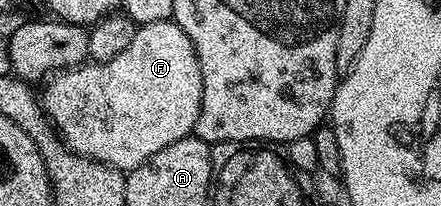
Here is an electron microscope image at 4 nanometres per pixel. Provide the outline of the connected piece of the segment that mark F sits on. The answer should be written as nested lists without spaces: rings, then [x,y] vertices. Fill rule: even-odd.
[[[172,19],[140,25],[123,54],[102,64],[86,62],[64,69],[45,86],[39,99],[65,145],[122,170],[138,168],[163,146],[190,135],[196,129],[203,98],[195,46]]]

